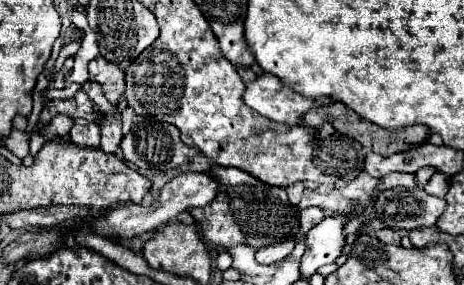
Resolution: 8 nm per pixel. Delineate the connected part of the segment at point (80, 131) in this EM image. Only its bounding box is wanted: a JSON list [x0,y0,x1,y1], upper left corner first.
[70,119,99,147]

